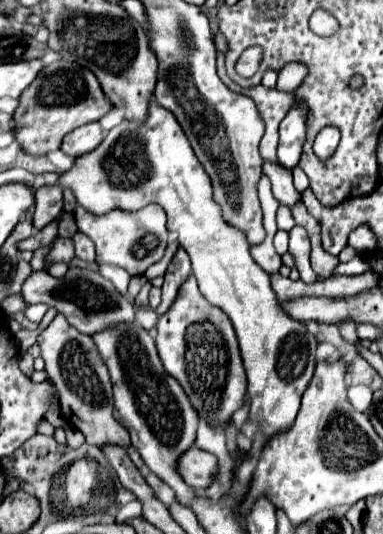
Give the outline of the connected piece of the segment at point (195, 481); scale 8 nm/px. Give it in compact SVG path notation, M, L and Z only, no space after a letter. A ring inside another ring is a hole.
M190 447L178 459L180 461L176 463L176 471L184 479L184 483L188 483L190 487L196 487L196 489L206 489L212 485L214 475L218 471L216 455L202 451L198 447Z

